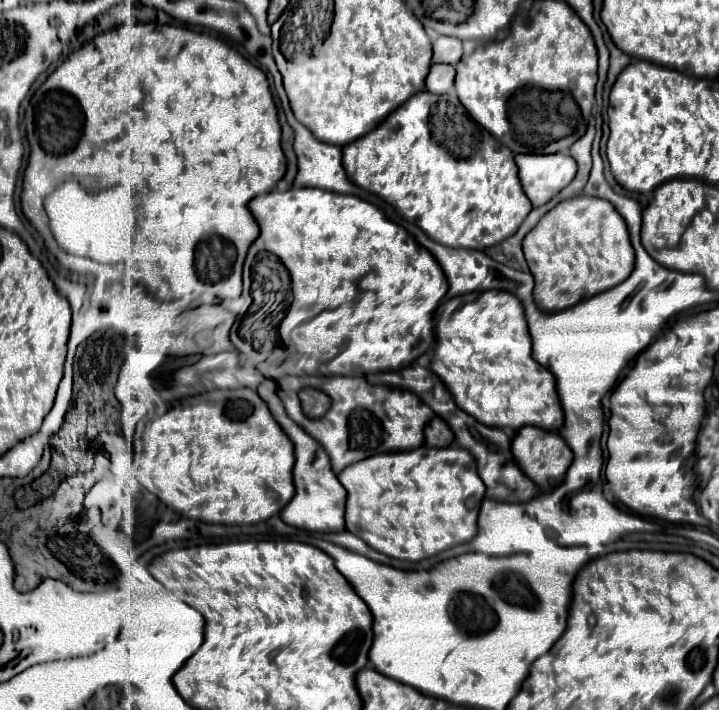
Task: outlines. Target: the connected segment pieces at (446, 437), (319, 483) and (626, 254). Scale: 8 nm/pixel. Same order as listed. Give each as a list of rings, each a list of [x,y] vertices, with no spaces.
[[[440,417],[430,419],[430,423],[424,429],[424,445],[430,447],[446,447],[454,443],[454,433],[450,433],[450,427]]]
[[[264,379],[256,387],[256,391],[258,391],[260,399],[266,401],[272,417],[278,421],[282,431],[294,443],[294,455],[296,455],[294,485],[296,485],[296,495],[292,497],[290,505],[286,505],[286,509],[280,513],[282,521],[292,525],[292,527],[300,527],[300,529],[308,529],[308,531],[324,531],[324,533],[338,533],[338,531],[342,531],[344,529],[344,509],[346,509],[348,493],[342,487],[342,483],[338,481],[338,477],[334,475],[328,455],[324,453],[322,447],[318,447],[316,451],[304,449],[304,445],[306,447],[308,445],[318,445],[318,441],[314,441],[302,427],[298,427],[298,425],[294,425],[294,421],[290,421],[290,417],[282,409],[282,401],[276,395],[276,383],[272,379]]]
[[[588,195],[558,203],[526,235],[524,253],[534,275],[538,309],[554,313],[622,283],[634,271],[634,249],[620,213],[604,199]]]

